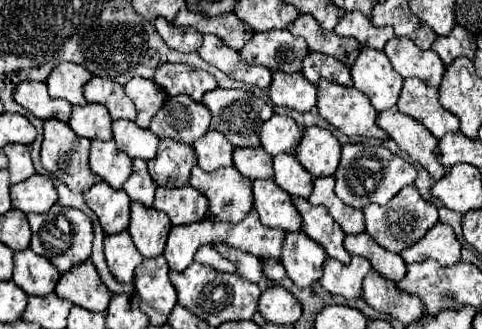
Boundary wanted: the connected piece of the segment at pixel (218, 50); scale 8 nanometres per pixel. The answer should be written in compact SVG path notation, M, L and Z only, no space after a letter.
M215 35L203 37L203 45L199 49L199 55L209 65L217 67L219 71L227 73L229 77L233 77L241 83L249 83L249 85L255 85L255 87L261 87L261 89L267 89L269 83L271 83L271 71L267 67L247 65L241 59L239 51L225 47L225 43L221 43L221 39L217 39Z

